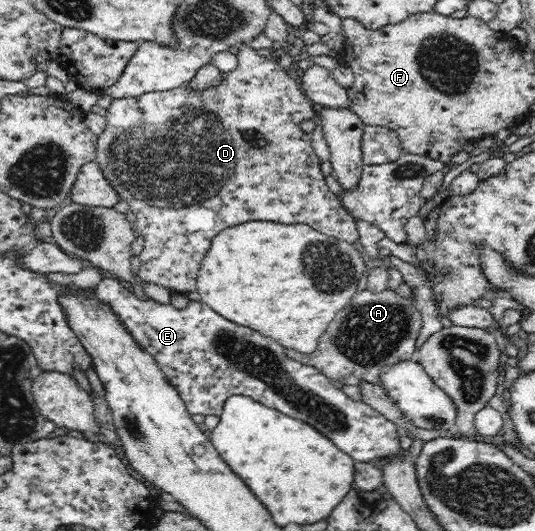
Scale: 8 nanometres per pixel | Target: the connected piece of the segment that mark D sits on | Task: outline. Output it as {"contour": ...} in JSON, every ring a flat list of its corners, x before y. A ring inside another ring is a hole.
{"contour":[[242,42,236,49,238,64,234,70,225,73,223,83,213,89,205,91,190,92,184,87,162,92,149,92,141,94,136,98,113,99,107,109,106,128,98,136,96,162,106,174,106,179,118,193,121,200,128,203,130,212,136,217,133,223,133,230,136,235,144,238,144,248,139,254,140,267,137,275,142,283,149,285,160,285,172,293,188,294,197,292,198,273,210,248,212,238,230,226,242,224,242,222,278,222,282,224,306,224,312,229,321,232,329,237,334,237,346,242,359,240,359,234,355,219,346,212,336,200,336,196,326,186,324,174,322,174,320,158,316,156,310,143,310,135,302,133,300,122,304,120,316,120,313,102,306,96,306,93,296,83,296,74,290,74,282,69,274,61,260,55,250,42]]}

